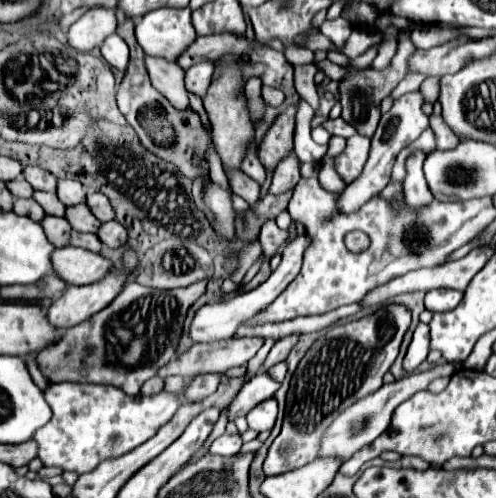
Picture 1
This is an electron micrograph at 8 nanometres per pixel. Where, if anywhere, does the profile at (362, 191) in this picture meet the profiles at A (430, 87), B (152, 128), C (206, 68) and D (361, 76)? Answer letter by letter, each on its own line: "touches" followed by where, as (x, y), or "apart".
A: touches (421, 95)
B: apart
C: apart
D: touches (377, 126)

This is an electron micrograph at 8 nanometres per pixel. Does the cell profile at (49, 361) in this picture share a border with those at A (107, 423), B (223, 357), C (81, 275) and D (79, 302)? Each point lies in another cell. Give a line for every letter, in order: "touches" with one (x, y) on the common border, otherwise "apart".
A: touches (98, 384)
B: touches (165, 364)
C: apart
D: touches (97, 312)

